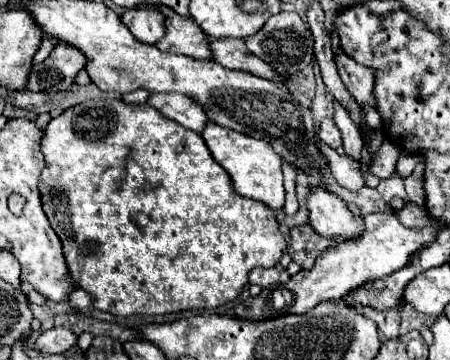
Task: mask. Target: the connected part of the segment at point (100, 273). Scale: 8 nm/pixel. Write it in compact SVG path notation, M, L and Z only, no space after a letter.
M98 98L82 102L74 108L64 110L60 116L52 118L42 136L42 154L46 160L46 168L40 176L40 194L44 212L62 240L64 256L68 262L70 276L74 284L84 288L94 298L94 308L116 314L116 316L130 316L130 314L174 314L186 310L214 310L226 302L238 298L242 288L248 282L248 272L256 266L272 268L278 264L286 250L286 238L282 236L276 220L276 212L268 206L244 198L232 190L232 180L228 172L216 164L202 140L200 134L188 132L188 128L180 128L174 120L169 120L148 108L148 104L124 104L120 98Z

